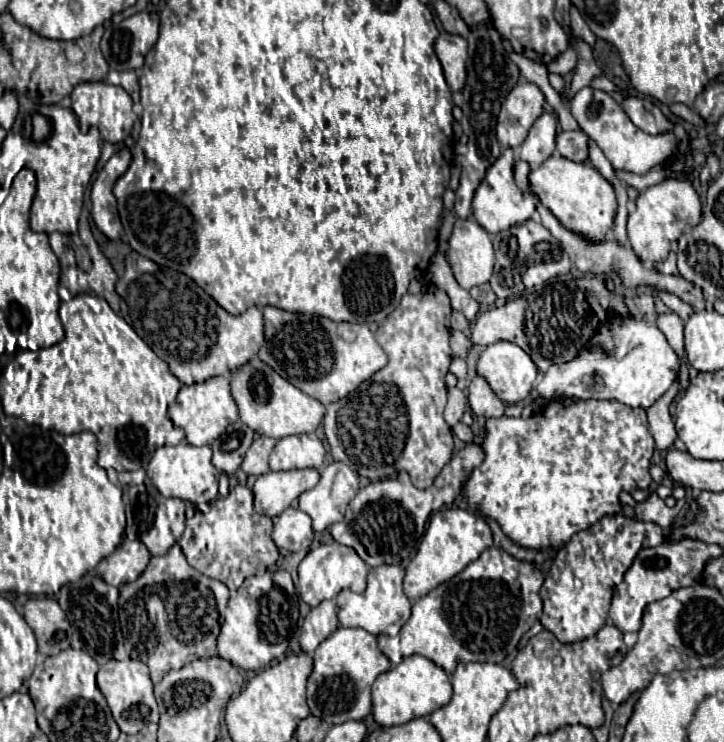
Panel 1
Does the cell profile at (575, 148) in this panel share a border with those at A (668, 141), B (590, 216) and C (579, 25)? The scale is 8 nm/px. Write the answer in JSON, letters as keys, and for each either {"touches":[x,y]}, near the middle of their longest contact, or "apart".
{"A":{"touches":[585,133]},"B":{"touches":[571,160]},"C":"apart"}

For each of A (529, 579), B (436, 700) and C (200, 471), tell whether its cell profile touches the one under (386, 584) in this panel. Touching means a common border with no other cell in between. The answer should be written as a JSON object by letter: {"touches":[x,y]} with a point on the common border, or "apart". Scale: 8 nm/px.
{"A":{"touches":[401,627]},"B":"apart","C":"apart"}

